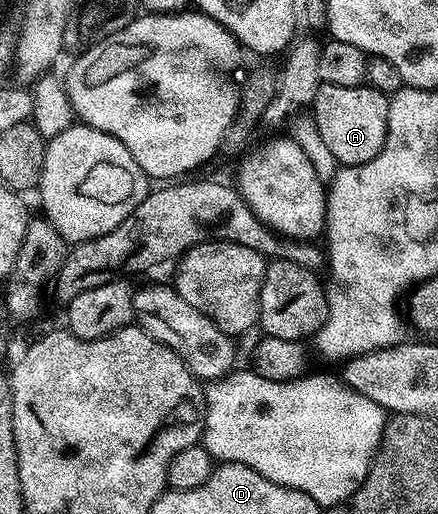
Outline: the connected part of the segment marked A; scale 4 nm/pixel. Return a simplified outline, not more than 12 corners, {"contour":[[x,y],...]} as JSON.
{"contour":[[322,84],[310,118],[341,167],[388,131],[389,95]]}

